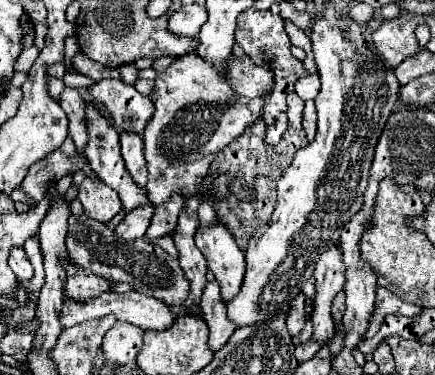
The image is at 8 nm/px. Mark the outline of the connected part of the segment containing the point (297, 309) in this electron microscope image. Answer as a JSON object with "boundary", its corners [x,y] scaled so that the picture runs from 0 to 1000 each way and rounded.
{"boundary":[[[685,784],[685,795],[667,816],[671,827],[667,827],[667,843],[657,848],[657,864],[662,864],[662,885],[671,896],[690,891],[694,875],[699,875],[699,859],[703,859],[703,848],[699,848],[699,805],[703,805],[699,784]]]}

